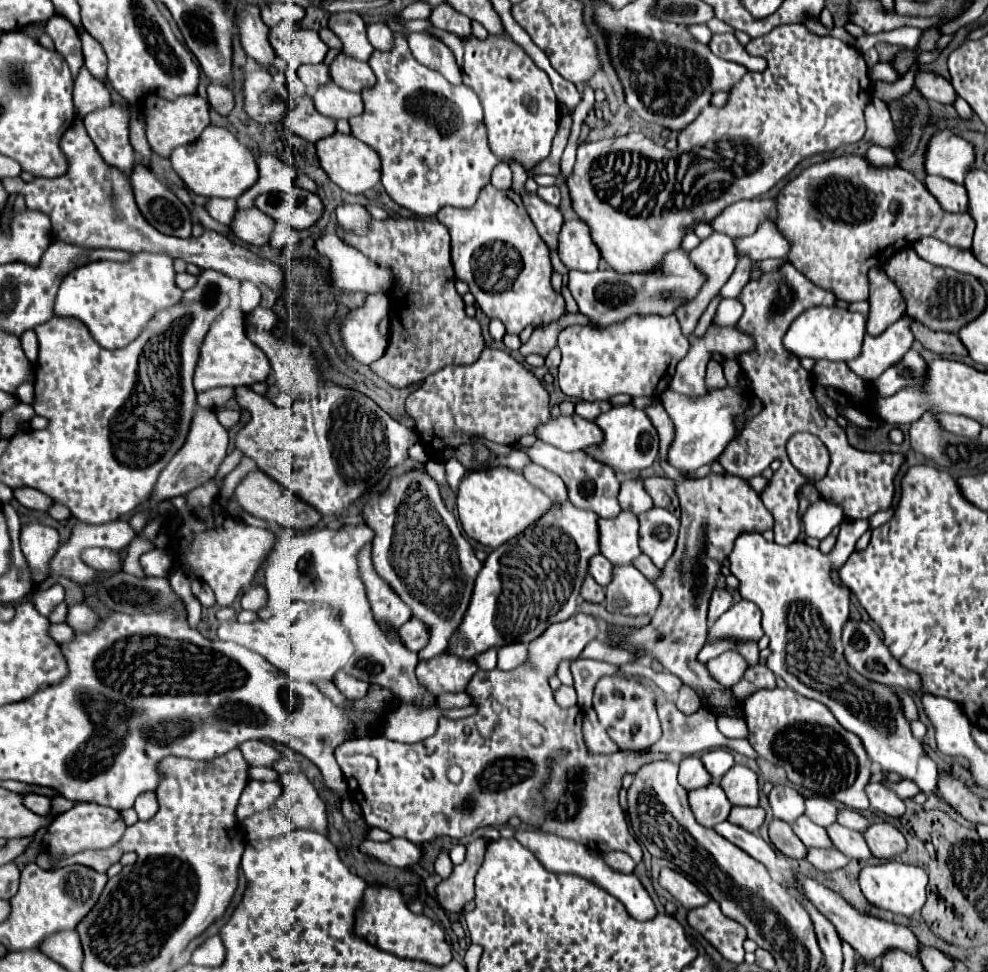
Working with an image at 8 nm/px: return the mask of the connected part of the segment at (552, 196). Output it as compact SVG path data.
M540 187L538 189L538 197L542 201L554 205L554 207L558 207L558 203L560 203L560 191L558 191L558 187Z

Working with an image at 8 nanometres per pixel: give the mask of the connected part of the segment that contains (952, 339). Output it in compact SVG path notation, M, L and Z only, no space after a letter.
M918 321L910 323L910 329L914 329L914 339L920 341L928 351L938 353L938 355L968 355L966 347L954 333L942 333L942 331L930 331Z

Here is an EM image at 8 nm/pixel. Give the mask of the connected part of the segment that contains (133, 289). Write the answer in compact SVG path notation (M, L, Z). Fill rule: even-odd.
M136 253L124 263L94 261L66 275L56 295L54 317L74 317L82 321L92 339L104 349L120 349L132 343L146 323L160 311L182 299L174 283L174 259L170 255Z

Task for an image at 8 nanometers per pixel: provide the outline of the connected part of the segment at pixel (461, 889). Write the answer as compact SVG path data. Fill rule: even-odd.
M482 837L466 843L466 859L456 865L448 879L438 885L438 901L452 913L462 913L466 903L475 898L474 878L484 859L486 841Z

